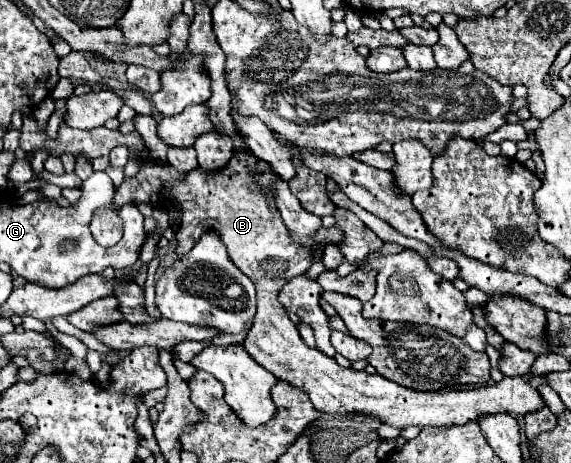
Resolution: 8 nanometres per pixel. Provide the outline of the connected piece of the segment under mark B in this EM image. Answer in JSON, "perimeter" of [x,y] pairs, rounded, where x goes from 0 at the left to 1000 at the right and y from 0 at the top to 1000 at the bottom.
{"perimeter":[[[40,246],[40,272],[37,272],[37,298],[33,298],[33,320],[44,328],[68,328],[68,324],[82,324],[89,337],[107,337],[107,333],[128,333],[128,337],[152,337],[152,341],[170,341],[170,337],[187,337],[201,315],[222,315],[226,320],[226,337],[236,337],[240,350],[247,354],[247,367],[240,371],[240,380],[233,384],[219,384],[215,397],[201,410],[201,441],[247,441],[247,436],[264,436],[264,419],[278,419],[285,449],[292,449],[296,458],[313,449],[317,454],[317,484],[313,484],[313,510],[310,510],[310,553],[327,553],[331,540],[342,536],[342,527],[349,523],[349,514],[373,492],[384,510],[384,518],[394,527],[398,549],[405,557],[405,566],[440,600],[440,609],[450,622],[450,678],[443,687],[443,704],[426,739],[429,756],[436,760],[436,769],[454,782],[464,799],[478,803],[489,821],[499,821],[527,842],[538,847],[541,864],[548,868],[548,877],[559,890],[580,890],[580,894],[611,894],[611,890],[643,890],[657,903],[664,903],[674,916],[695,920],[695,924],[713,924],[713,920],[790,920],[790,916],[811,916],[821,907],[835,907],[846,894],[863,894],[863,890],[888,890],[888,894],[930,894],[937,886],[947,886],[954,877],[951,855],[944,851],[940,838],[933,838],[923,821],[902,812],[902,816],[881,816],[870,829],[860,834],[839,834],[828,842],[797,842],[797,847],[730,847],[709,834],[695,834],[692,825],[678,825],[678,816],[667,816],[664,808],[643,808],[639,799],[625,803],[615,795],[597,795],[583,773],[569,769],[562,756],[555,752],[541,752],[531,743],[520,704],[506,691],[503,670],[485,652],[485,635],[489,626],[499,618],[503,605],[531,592],[531,583],[538,583],[538,566],[541,566],[541,549],[538,540],[524,540],[524,531],[517,531],[517,523],[510,523],[510,510],[503,505],[503,492],[496,488],[496,475],[489,471],[489,454],[482,445],[478,432],[478,410],[482,406],[482,389],[489,389],[492,380],[478,367],[478,359],[457,341],[447,341],[440,328],[433,324],[412,324],[405,346],[387,363],[387,367],[359,367],[359,363],[342,363],[327,376],[317,376],[313,367],[306,367],[299,354],[289,350],[275,350],[264,346],[261,337],[254,337],[250,328],[257,328],[257,315],[247,298],[247,289],[240,281],[233,281],[229,289],[212,289],[208,281],[191,281],[184,272],[163,276],[163,281],[135,281],[117,272],[114,263],[107,263],[100,298],[89,298],[82,289],[79,276],[68,276],[65,255],[58,246]]]}

